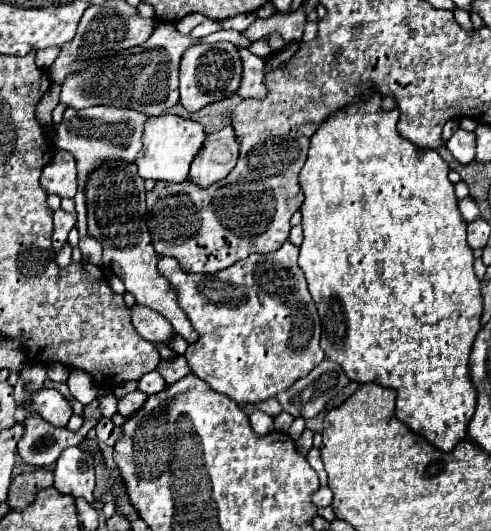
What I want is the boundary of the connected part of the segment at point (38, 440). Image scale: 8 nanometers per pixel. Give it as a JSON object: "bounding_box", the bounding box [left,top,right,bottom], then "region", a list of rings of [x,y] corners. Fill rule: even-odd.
{"bounding_box":[17,414,98,468],"region":[[[27,414],[25,420],[23,420],[23,430],[25,434],[21,436],[19,444],[17,444],[17,452],[21,456],[21,460],[25,464],[31,464],[31,466],[37,466],[37,468],[43,468],[43,466],[51,466],[55,464],[55,460],[59,458],[59,454],[69,448],[69,446],[77,446],[81,440],[85,440],[87,432],[98,423],[98,419],[85,420],[85,424],[77,430],[77,432],[71,432],[67,428],[55,428],[51,426],[49,422],[45,422],[39,414]]]}

